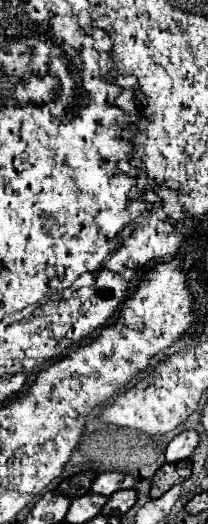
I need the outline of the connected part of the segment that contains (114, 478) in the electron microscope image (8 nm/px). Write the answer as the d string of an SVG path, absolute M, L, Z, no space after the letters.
M102 472L94 482L92 482L92 492L102 494L102 496L110 496L118 490L126 490L132 488L134 480L128 474L122 472Z

